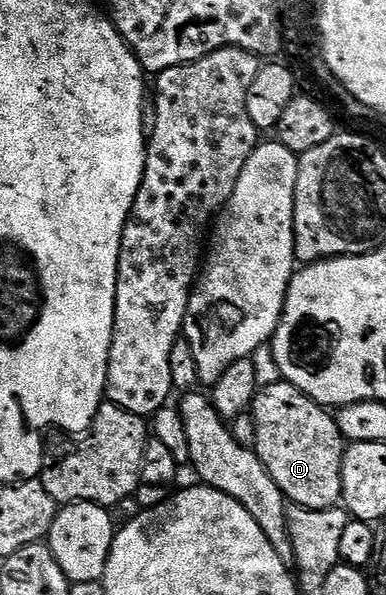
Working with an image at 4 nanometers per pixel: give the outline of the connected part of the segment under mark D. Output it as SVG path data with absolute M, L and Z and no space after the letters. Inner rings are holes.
M286 381L258 388L253 404L256 445L254 452L267 472L283 490L283 498L294 506L324 511L343 498L343 452L345 440L336 416L321 403L315 403L301 389Z

